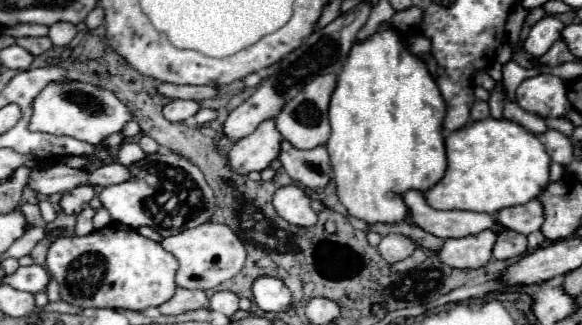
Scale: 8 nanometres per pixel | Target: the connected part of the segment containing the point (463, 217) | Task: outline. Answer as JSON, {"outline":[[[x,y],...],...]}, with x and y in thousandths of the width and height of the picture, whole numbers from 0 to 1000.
{"outline":[[[701,588],[694,618],[704,643],[704,686],[715,686],[729,711],[770,735],[770,729],[801,729],[842,705],[849,717],[866,711],[849,662],[818,655],[818,649],[753,649],[739,637],[722,588]]]}

